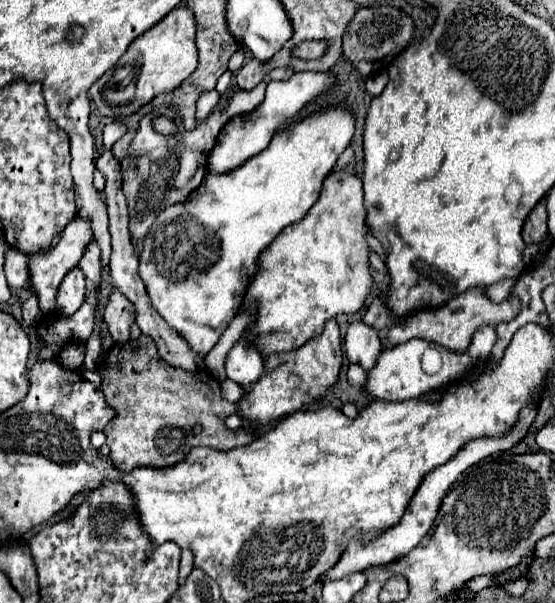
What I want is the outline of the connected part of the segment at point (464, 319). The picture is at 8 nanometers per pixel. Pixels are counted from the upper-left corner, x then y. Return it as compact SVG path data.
M476 286L470 288L468 292L452 298L448 304L440 306L440 308L432 308L432 310L424 310L418 314L412 314L408 318L398 320L390 332L388 332L388 340L392 344L400 344L400 342L408 342L412 338L424 338L424 340L432 340L440 346L446 346L450 350L462 350L466 352L472 340L472 334L484 326L484 324L498 324L504 320L512 320L516 314L520 312L520 300L516 296L508 296L502 302L494 302L488 296L488 288L486 286Z

